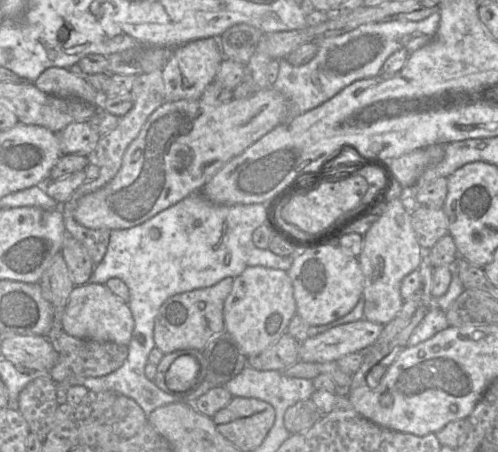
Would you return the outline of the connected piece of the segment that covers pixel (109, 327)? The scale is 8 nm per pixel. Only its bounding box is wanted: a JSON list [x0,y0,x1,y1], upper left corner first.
[62,282,134,346]

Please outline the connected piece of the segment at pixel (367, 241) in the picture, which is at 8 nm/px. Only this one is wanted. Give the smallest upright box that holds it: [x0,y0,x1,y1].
[358,198,423,326]

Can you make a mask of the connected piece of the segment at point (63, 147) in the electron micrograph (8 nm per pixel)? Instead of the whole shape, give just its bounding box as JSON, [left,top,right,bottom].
[56,121,101,155]

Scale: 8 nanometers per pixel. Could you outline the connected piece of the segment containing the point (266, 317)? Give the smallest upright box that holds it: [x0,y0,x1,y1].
[223,266,297,358]

